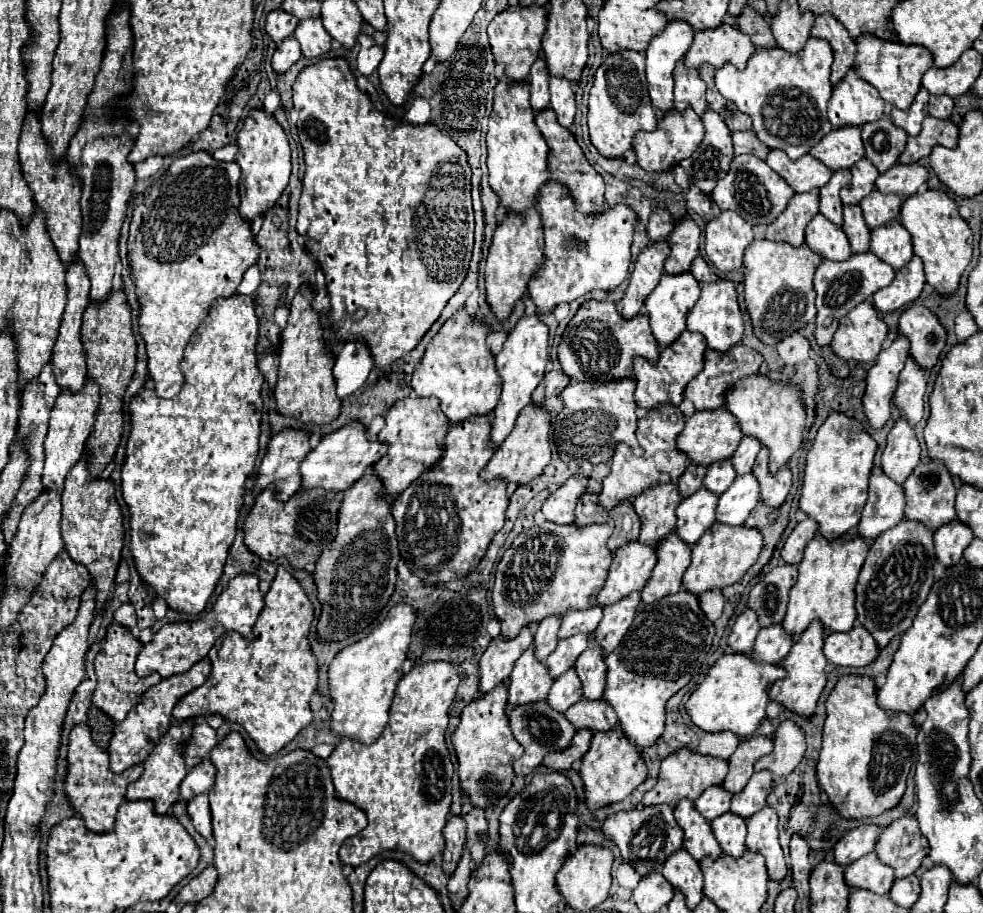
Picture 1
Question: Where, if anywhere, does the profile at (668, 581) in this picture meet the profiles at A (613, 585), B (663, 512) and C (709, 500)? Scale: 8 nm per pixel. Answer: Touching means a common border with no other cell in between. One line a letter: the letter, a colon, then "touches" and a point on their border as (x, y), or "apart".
A: touches (653, 569)
B: touches (663, 537)
C: touches (681, 538)

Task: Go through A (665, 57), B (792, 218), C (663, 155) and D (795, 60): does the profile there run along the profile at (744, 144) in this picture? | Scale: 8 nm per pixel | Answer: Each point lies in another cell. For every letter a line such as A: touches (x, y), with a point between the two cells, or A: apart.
A: apart
B: apart
C: apart
D: touches (759, 139)

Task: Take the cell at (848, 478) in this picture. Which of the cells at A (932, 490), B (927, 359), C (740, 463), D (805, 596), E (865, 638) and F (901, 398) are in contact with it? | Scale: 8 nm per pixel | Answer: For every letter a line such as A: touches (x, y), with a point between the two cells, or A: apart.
A: apart
B: apart
C: apart
D: touches (829, 539)
E: apart
F: apart

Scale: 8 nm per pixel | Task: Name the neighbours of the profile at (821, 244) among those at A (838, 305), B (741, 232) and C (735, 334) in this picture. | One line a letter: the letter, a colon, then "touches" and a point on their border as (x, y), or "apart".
A: touches (838, 260)
B: apart
C: apart

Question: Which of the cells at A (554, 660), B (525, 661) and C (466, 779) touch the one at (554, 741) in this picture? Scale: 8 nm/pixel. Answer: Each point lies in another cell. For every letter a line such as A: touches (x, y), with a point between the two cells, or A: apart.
A: apart
B: touches (527, 703)
C: touches (516, 740)

